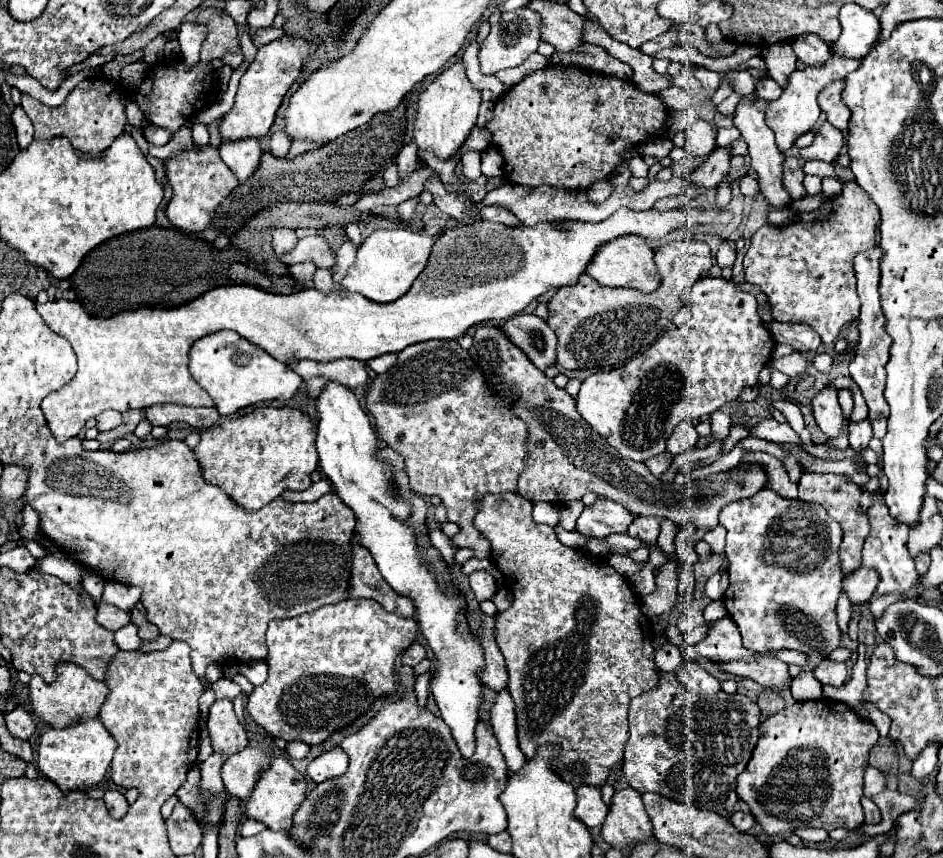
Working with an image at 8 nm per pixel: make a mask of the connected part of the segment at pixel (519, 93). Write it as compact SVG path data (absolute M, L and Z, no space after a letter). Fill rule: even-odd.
M547 66L511 86L495 102L493 118L485 128L491 132L491 146L495 146L505 160L503 176L507 182L531 188L549 184L567 190L585 190L593 182L609 178L627 148L659 136L665 118L667 108L661 98L641 92L631 80L605 76L577 66Z

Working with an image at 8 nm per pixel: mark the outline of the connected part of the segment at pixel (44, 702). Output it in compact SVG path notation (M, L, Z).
M61 664L57 668L57 680L53 684L41 682L41 676L33 676L29 684L29 694L31 694L31 706L37 718L49 722L53 728L65 728L81 720L89 720L93 716L99 716L99 710L103 702L107 700L109 686L105 682L99 682L91 678L85 668L77 664Z

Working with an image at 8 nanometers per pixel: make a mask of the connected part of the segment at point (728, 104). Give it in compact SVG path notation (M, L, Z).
M733 92L727 100L723 100L723 102L717 106L717 112L723 114L723 116L731 116L731 114L735 112L735 104L737 104L737 100L739 100L739 94Z

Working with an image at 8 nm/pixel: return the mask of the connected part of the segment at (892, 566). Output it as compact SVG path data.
M883 488L875 490L875 498L873 498L873 502L867 510L871 532L869 532L869 536L865 540L865 546L863 546L863 566L877 568L877 572L881 574L881 582L877 586L875 596L885 594L885 592L909 590L919 580L913 558L907 550L907 532L909 532L909 528L893 528L893 520L889 520L889 510L885 508L883 502L879 502L879 494L883 494L883 492L885 492Z

